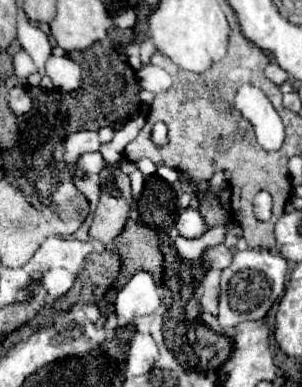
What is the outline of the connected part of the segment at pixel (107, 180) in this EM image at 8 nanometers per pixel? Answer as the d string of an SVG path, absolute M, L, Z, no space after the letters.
M105 166L99 172L99 180L101 200L97 204L89 234L101 244L109 244L115 236L121 234L125 222L129 220L133 194L129 176L121 172L117 166Z

